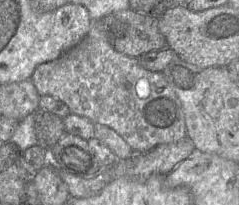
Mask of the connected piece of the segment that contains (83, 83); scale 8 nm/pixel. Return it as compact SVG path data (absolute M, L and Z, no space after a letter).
M92 24L87 35L61 57L37 66L30 81L41 96L55 97L64 102L71 113L115 130L133 149L134 154L144 154L160 145L187 138L182 104L164 74L147 70L139 64L137 58L116 51L97 25Z

